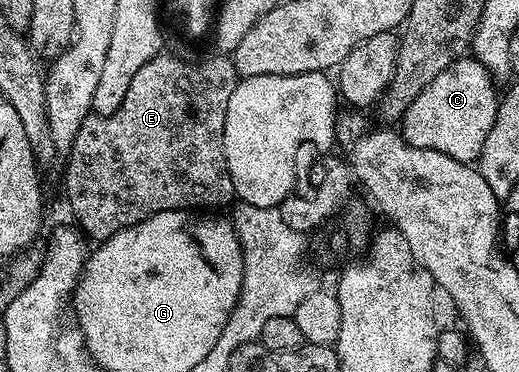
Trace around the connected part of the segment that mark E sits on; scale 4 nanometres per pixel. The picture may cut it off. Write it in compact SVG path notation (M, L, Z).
M158 55L151 58L143 67L139 67L135 79L131 79L131 87L127 87L127 95L123 103L119 103L119 111L115 111L106 117L101 113L93 113L87 119L83 119L83 125L75 135L65 161L65 193L69 196L69 209L73 212L72 220L76 222L86 238L100 243L106 241L111 235L139 223L156 213L163 211L175 211L184 209L186 211L213 211L216 205L228 206L234 200L233 184L225 158L223 147L223 131L227 119L227 103L231 103L231 91L235 91L239 80L232 60L225 55L217 57L205 57L202 61L184 61L181 57L165 57Z

